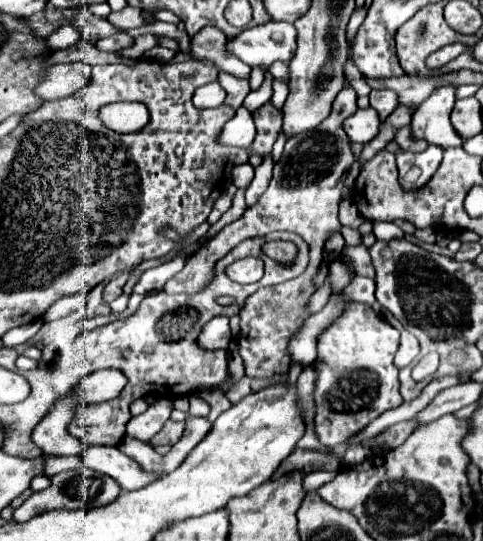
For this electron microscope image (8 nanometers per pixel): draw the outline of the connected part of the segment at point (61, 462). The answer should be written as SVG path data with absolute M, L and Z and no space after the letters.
M46 456L46 476L48 478L52 478L52 476L56 476L56 474L60 474L60 472L64 472L64 470L76 470L76 468L82 468L84 466L84 460L80 460L80 456L70 456L70 458L66 458L66 456L60 456L60 458L56 458L56 456Z

